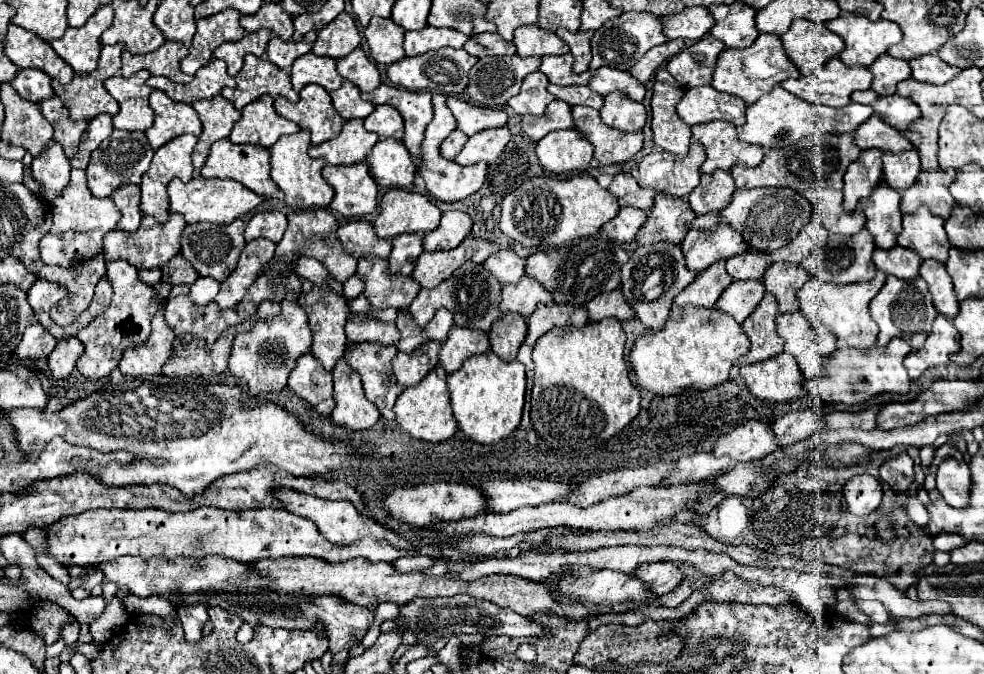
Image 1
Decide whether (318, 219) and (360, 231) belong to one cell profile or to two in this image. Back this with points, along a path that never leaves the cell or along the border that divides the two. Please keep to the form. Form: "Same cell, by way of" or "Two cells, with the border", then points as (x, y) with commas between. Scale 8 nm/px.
Two cells, with the border (340, 226), (337, 230), (337, 236), (345, 252), (358, 259)

